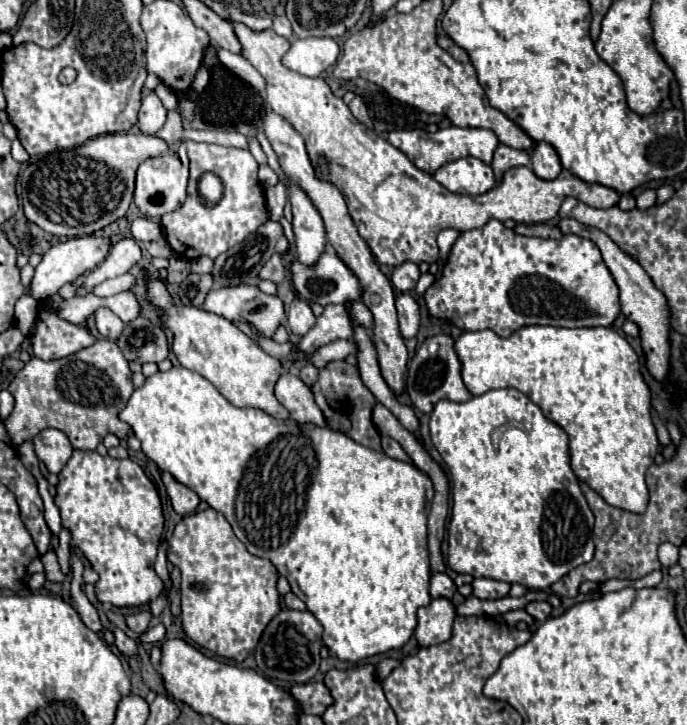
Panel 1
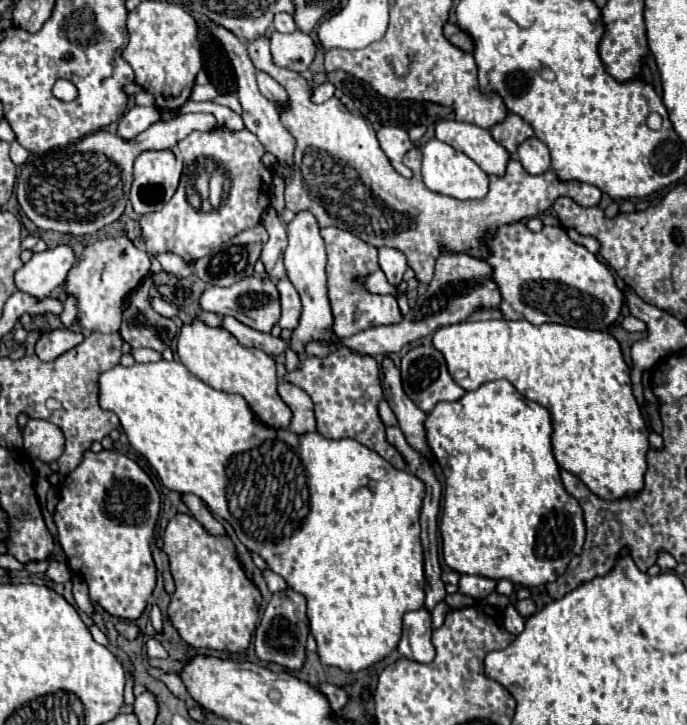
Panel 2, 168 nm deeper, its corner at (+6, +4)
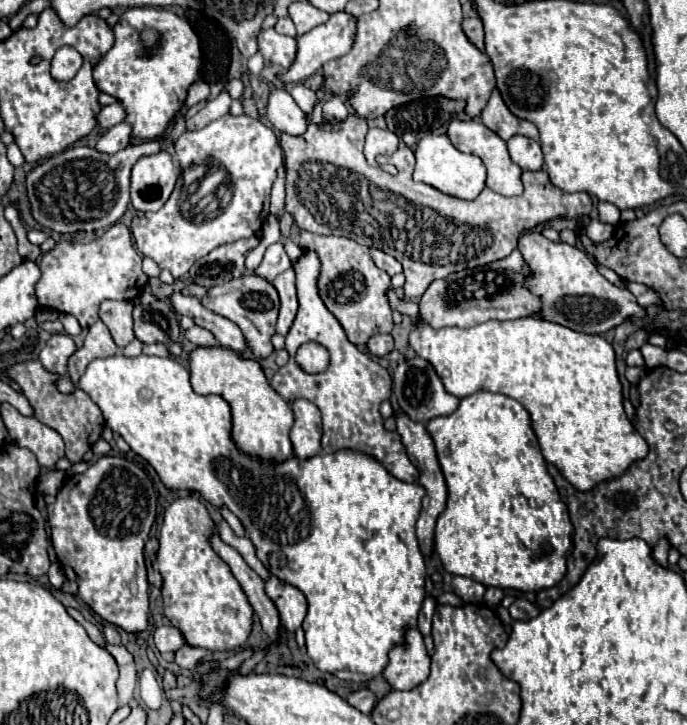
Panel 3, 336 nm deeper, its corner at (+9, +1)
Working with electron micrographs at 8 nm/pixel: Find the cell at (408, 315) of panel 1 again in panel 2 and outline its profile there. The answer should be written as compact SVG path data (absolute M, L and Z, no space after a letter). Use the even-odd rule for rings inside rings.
M336 226L322 228L320 234L326 242L326 254L328 254L326 272L328 272L328 298L332 300L332 316L334 316L332 332L338 338L346 338L346 336L352 336L352 334L368 328L368 326L398 324L402 320L402 312L398 308L396 296L368 294L360 282L354 282L354 278L358 278L358 276L372 274L372 262L378 260L376 248L368 246L360 238L352 236L346 230L340 230ZM362 260L366 260L366 262L362 262Z

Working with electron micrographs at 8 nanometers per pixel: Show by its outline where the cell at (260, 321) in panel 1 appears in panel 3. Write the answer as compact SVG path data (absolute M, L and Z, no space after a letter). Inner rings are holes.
M243 275L243 277L237 277L235 281L227 281L223 285L211 287L207 291L207 295L201 299L201 303L205 305L205 309L213 311L215 315L221 315L221 317L233 321L243 331L243 337L249 339L247 349L253 353L255 359L265 359L273 353L271 337L275 335L279 295L269 281L265 281L257 275Z

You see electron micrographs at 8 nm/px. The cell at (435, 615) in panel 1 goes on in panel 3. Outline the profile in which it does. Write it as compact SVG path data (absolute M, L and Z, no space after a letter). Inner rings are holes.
M407 629L405 643L397 645L389 653L389 665L383 671L391 689L407 691L429 677L429 655L423 643L423 635L417 629Z

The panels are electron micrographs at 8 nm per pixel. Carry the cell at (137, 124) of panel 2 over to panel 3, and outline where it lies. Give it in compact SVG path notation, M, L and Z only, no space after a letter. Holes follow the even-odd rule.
M119 123L101 135L95 149L107 155L115 155L119 149L125 149L129 141L131 141L131 125Z

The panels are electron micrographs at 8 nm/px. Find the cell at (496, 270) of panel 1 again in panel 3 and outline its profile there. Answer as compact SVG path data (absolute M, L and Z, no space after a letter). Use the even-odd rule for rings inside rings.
M527 231L519 239L519 251L533 269L533 277L527 279L527 287L541 297L541 317L555 321L573 331L597 335L605 333L627 319L645 319L647 311L635 299L635 295L623 287L609 283L595 267L589 253L567 243L553 243L537 231Z

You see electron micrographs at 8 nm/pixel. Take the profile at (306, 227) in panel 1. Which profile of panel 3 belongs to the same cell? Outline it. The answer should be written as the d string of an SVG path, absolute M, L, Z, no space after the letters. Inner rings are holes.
M303 253L303 257L295 265L297 271L297 295L299 295L299 313L287 335L287 365L279 367L271 379L271 387L287 401L309 399L315 403L323 415L323 451L335 453L341 449L361 451L369 457L375 457L393 477L399 481L415 483L419 479L417 467L409 461L405 445L397 431L387 431L383 427L383 417L379 413L379 405L391 397L391 375L369 355L359 351L345 335L339 321L329 313L317 293L317 275L319 275L319 259L315 253ZM307 341L317 341L325 345L331 353L329 369L317 375L309 375L299 369L295 363L295 351L299 345Z

